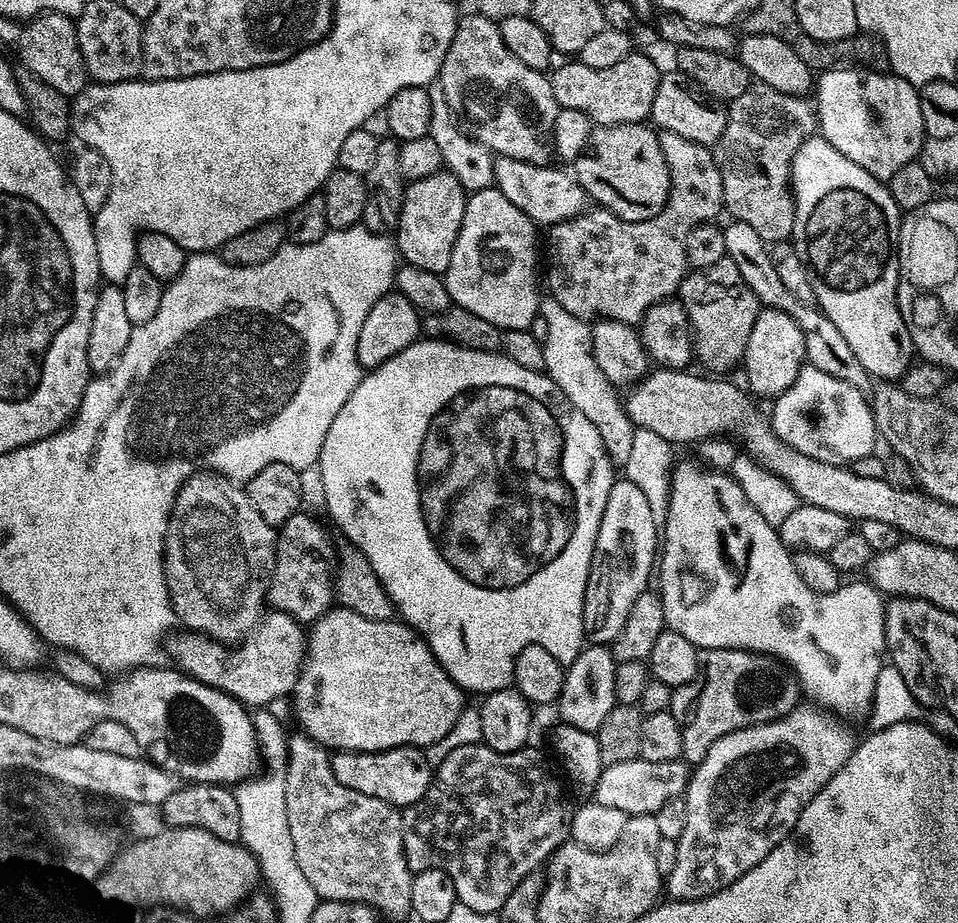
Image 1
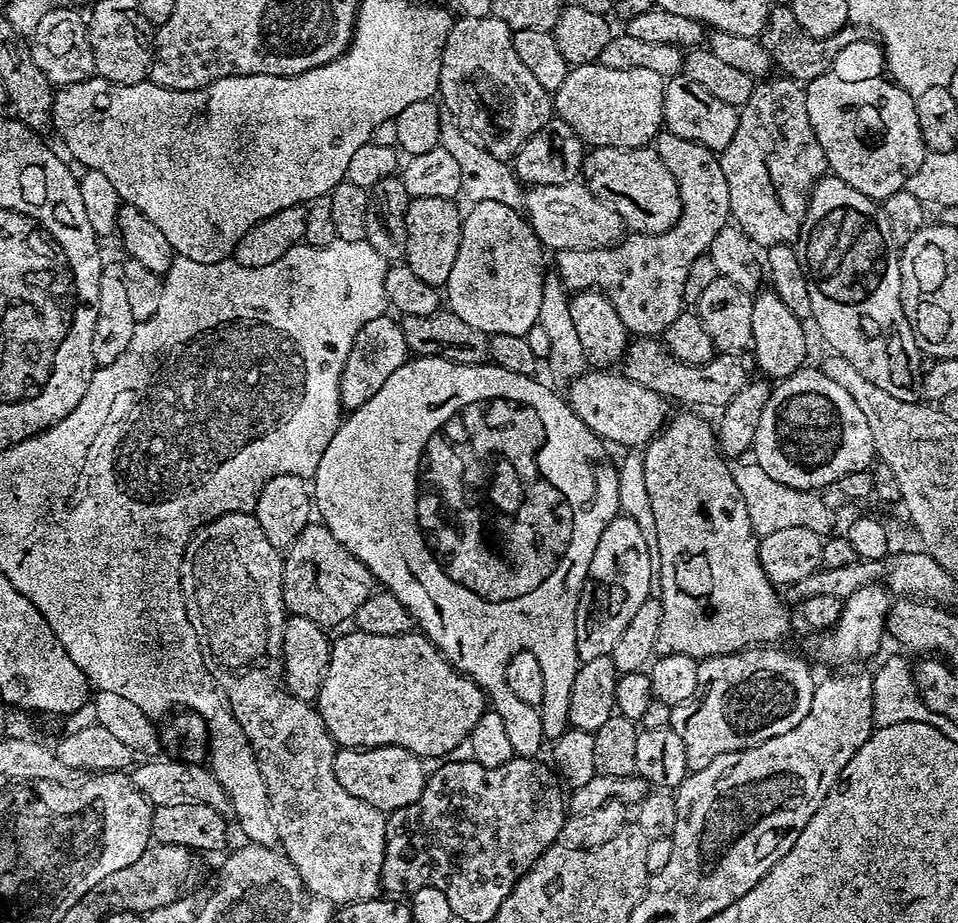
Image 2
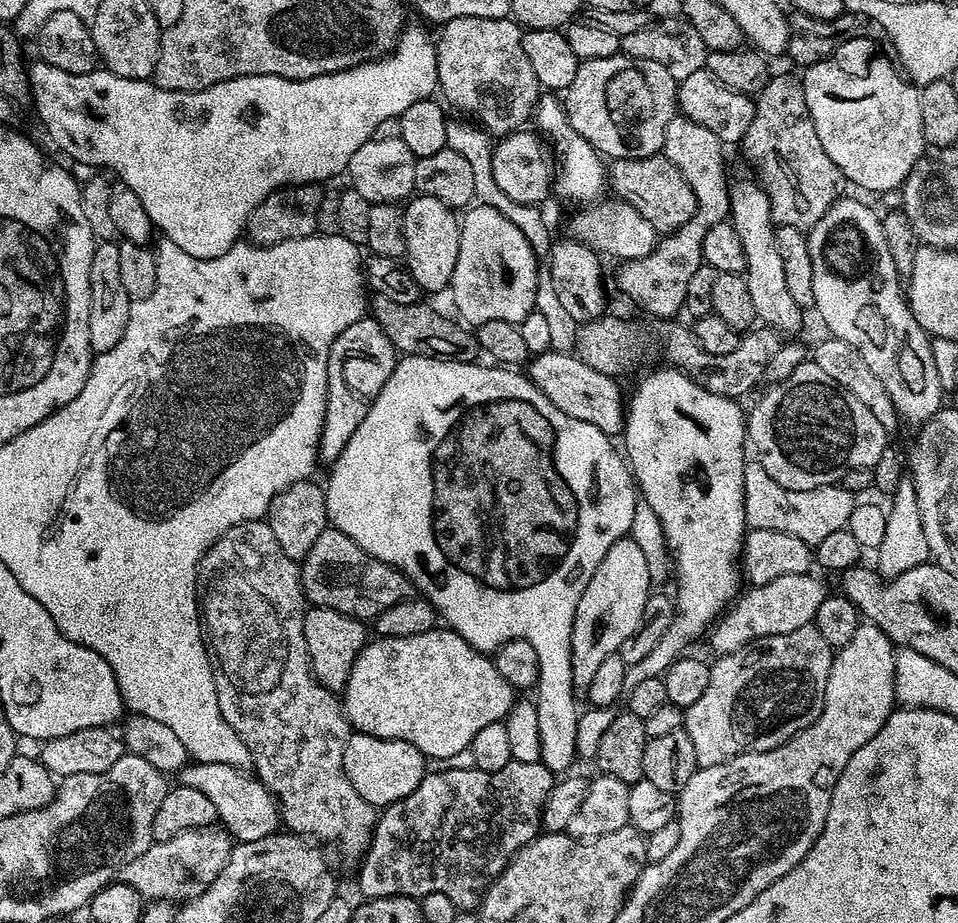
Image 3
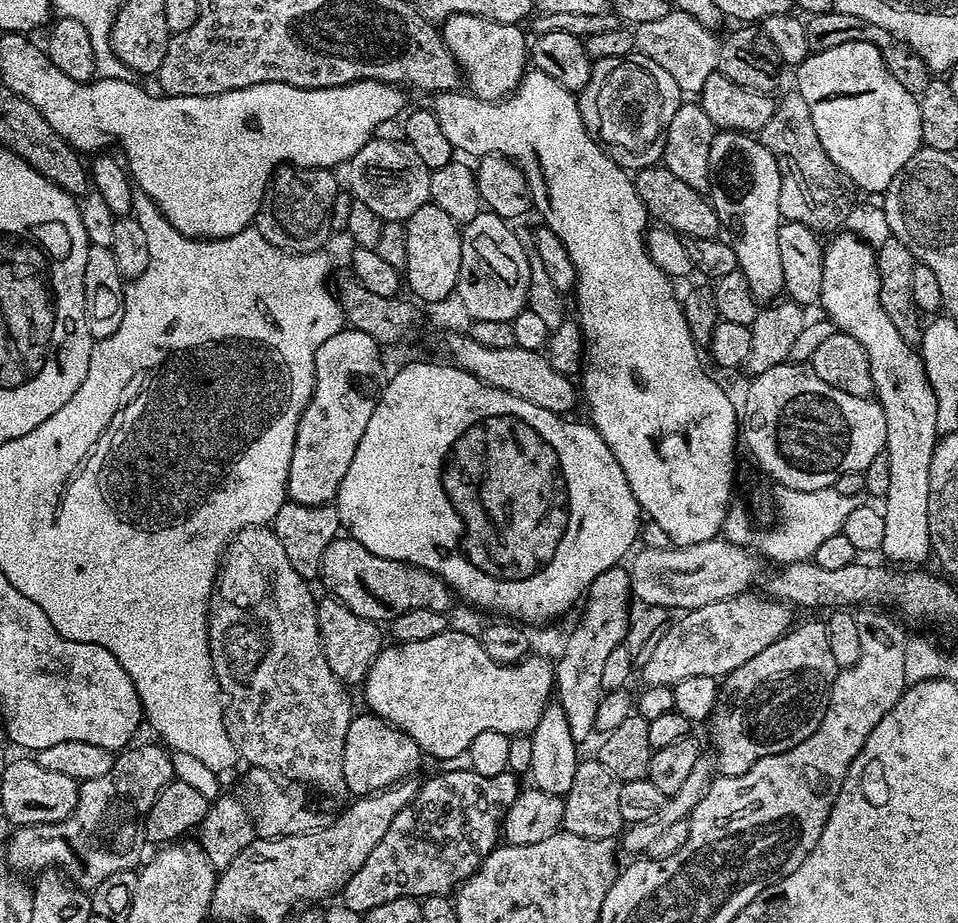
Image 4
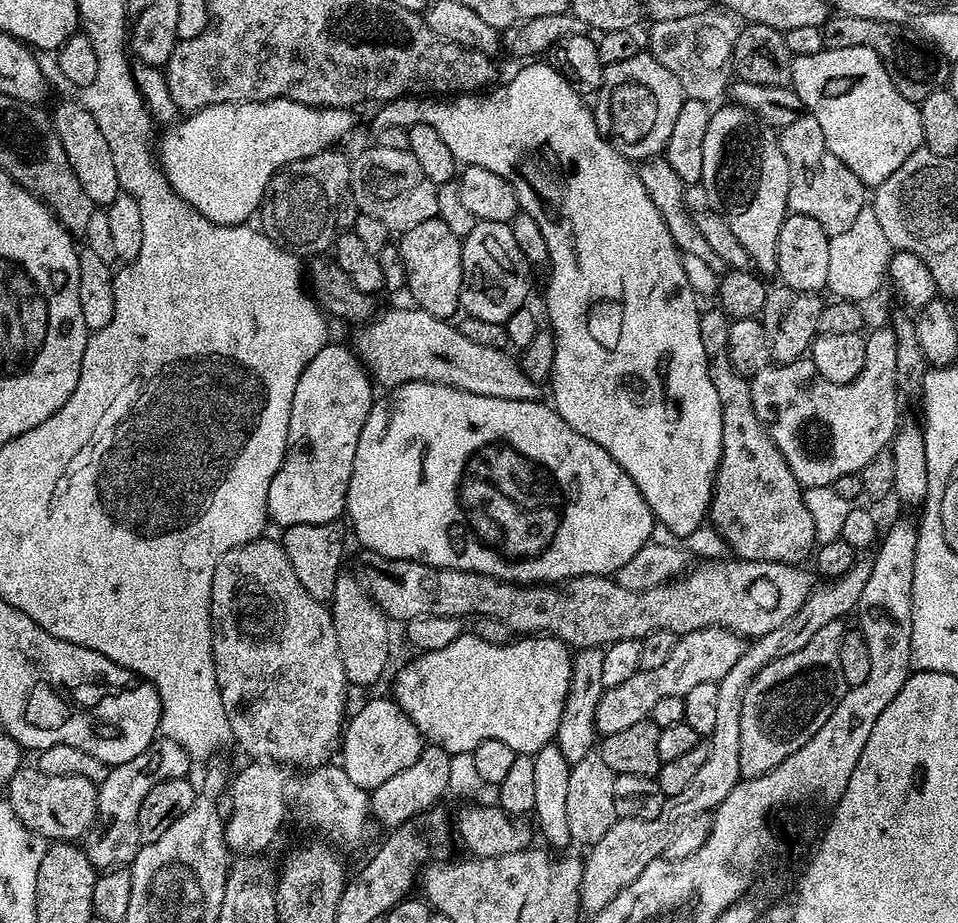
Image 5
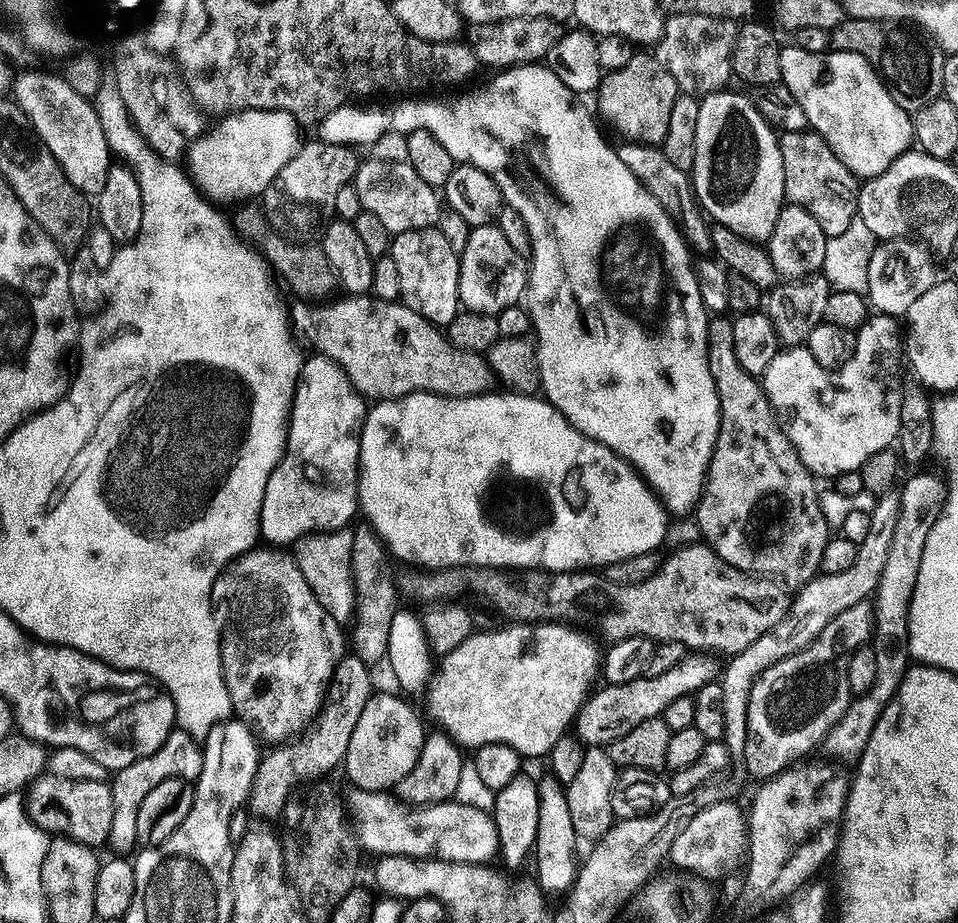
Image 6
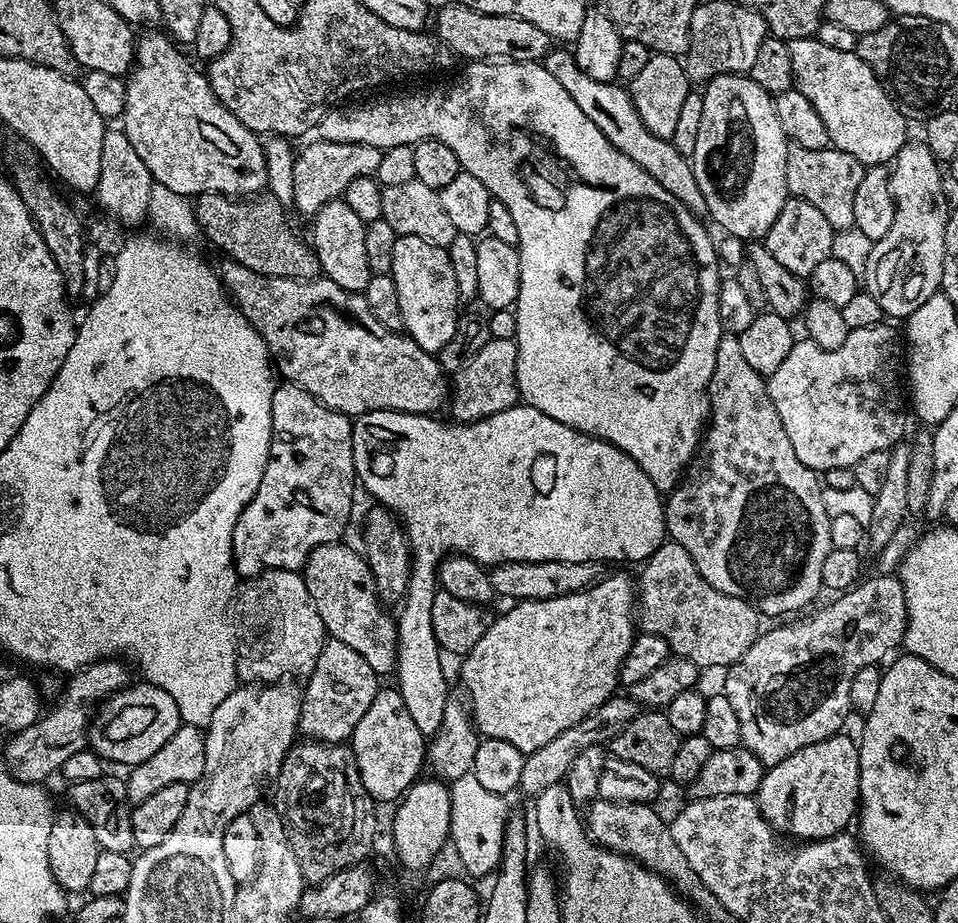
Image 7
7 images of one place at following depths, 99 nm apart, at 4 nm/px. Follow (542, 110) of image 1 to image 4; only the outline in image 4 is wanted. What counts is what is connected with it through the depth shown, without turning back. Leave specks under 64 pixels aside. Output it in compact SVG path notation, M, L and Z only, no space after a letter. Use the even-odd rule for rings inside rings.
M474 14L449 16L443 21L444 44L460 67L463 83L471 95L480 100L505 100L516 91L530 60L522 29L520 24L503 24Z

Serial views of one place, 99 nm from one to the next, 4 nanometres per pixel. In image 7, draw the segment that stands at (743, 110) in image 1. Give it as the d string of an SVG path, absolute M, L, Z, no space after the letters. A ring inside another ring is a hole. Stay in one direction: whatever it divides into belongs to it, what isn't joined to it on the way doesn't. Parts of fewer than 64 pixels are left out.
M792 144L786 158L786 182L789 193L795 199L810 202L830 222L833 230L843 230L854 225L854 190L858 190L858 182L862 182L866 166L854 158L854 154L846 154L834 147L822 150L810 150Z

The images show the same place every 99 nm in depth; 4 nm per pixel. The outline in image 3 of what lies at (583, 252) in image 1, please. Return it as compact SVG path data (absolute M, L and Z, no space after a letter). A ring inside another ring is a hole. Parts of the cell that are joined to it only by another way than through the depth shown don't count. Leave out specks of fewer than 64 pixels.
M679 114L666 122L664 147L662 155L678 170L682 170L682 178L690 182L690 190L694 190L696 213L690 222L686 222L675 232L667 233L657 243L656 249L637 260L626 260L619 265L620 273L616 276L616 284L637 304L645 308L652 318L672 318L684 306L684 299L690 286L690 278L694 278L694 270L704 263L702 242L708 237L708 228L725 223L730 216L730 196L728 185L730 176L724 173L725 145L721 144L718 134L706 130L706 126L698 126L698 122L690 122L690 118Z

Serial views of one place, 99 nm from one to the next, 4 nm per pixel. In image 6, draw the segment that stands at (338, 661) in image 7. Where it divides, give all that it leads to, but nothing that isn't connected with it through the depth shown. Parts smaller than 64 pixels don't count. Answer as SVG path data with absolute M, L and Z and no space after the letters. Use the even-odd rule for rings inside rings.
M346 654L340 659L336 665L334 688L344 693L337 700L329 699L325 703L314 721L315 726L309 727L306 734L273 747L276 749L261 759L246 801L247 811L253 817L261 816L264 819L261 821L272 822L268 820L274 819L275 816L277 819L283 813L293 795L292 787L299 780L324 776L331 768L339 769L343 765L344 755L350 746L350 734L354 734L354 726L358 726L358 718L362 715L362 710L366 710L366 702L374 694L372 676L368 672L371 672L369 665L363 664L355 654Z

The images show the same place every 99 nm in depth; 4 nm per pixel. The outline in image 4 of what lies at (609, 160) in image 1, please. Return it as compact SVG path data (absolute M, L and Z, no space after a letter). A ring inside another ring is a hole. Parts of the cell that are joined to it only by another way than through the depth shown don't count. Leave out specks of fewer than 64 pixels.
M653 166L642 168L635 173L634 183L638 194L642 198L644 205L648 207L648 215L657 225L671 228L673 232L688 240L715 240L721 235L722 225L718 214L712 209L712 201L705 193L694 190L682 182L682 178L677 178L670 174L670 170L663 166Z

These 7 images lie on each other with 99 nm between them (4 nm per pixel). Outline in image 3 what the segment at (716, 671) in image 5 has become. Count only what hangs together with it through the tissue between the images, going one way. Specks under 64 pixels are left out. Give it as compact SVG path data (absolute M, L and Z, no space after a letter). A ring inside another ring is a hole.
M808 572L802 574L782 574L765 585L749 587L749 592L737 595L726 611L711 625L706 640L720 656L728 656L739 648L747 648L753 640L770 638L774 634L790 634L798 626L813 623L818 608L830 595L830 589Z

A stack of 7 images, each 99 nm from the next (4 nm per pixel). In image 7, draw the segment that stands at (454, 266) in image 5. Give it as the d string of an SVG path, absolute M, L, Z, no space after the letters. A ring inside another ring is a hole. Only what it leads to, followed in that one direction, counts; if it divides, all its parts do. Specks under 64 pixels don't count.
M397 236L390 275L398 290L398 310L402 314L403 331L418 342L422 350L440 353L442 346L446 346L454 334L456 318L462 308L458 282L454 282L454 266L450 266L447 248L434 246L434 242L426 242L426 238Z

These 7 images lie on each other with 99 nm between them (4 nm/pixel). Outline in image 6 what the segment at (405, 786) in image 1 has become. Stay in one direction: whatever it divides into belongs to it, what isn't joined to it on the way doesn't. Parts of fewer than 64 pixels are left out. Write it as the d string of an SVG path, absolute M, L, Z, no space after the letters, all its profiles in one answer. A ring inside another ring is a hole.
M380 691L373 694L366 702L366 710L362 710L358 718L358 726L354 726L354 734L350 734L350 746L344 755L342 772L348 775L352 788L367 792L395 789L396 784L402 782L410 770L414 770L414 762L418 762L418 754L422 754L425 721L422 716L420 721L419 714L404 701L407 699L403 695L395 695Z

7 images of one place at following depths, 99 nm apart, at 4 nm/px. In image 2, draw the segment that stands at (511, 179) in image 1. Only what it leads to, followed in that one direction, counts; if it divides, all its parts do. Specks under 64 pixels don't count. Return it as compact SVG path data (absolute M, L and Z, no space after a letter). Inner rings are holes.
M584 182L529 187L523 193L522 208L540 243L545 246L553 244L553 249L556 250L579 246L607 246L619 241L626 228L615 208L607 200L600 199Z

